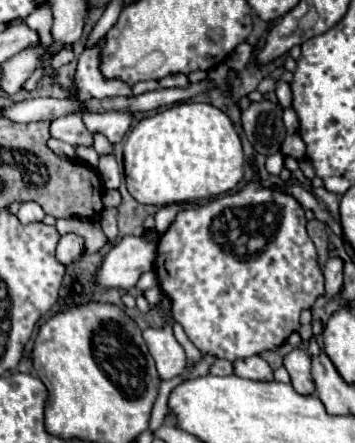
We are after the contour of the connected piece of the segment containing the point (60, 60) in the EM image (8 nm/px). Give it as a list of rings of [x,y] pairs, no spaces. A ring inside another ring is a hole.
[[[59,50],[59,52],[51,52],[49,54],[49,66],[59,70],[61,66],[65,66],[67,62],[73,60],[73,52],[71,50]]]

